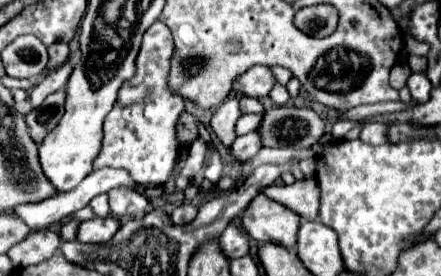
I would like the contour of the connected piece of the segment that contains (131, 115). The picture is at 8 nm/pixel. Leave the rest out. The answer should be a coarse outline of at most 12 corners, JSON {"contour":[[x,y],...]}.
{"contour":[[168,26],[144,32],[94,168],[166,184],[184,110],[166,86]]}

